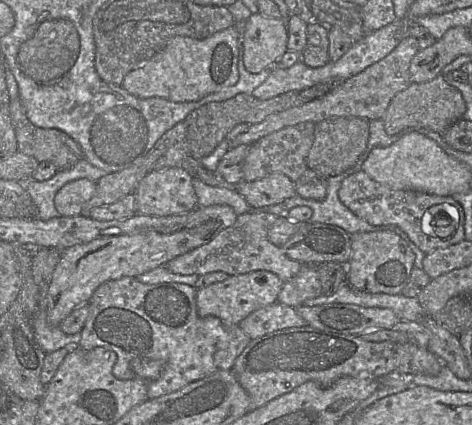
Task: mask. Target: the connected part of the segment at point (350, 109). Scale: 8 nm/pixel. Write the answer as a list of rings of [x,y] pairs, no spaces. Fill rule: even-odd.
[[[405,36],[398,46],[382,60],[367,67],[359,74],[340,82],[322,97],[303,105],[271,114],[260,123],[251,124],[246,132],[238,135],[230,142],[230,148],[235,148],[242,144],[251,145],[273,132],[303,122],[316,124],[335,117],[360,117],[369,121],[381,119],[396,94],[405,90],[412,83],[409,71],[410,63],[419,50],[419,40],[412,36]]]

